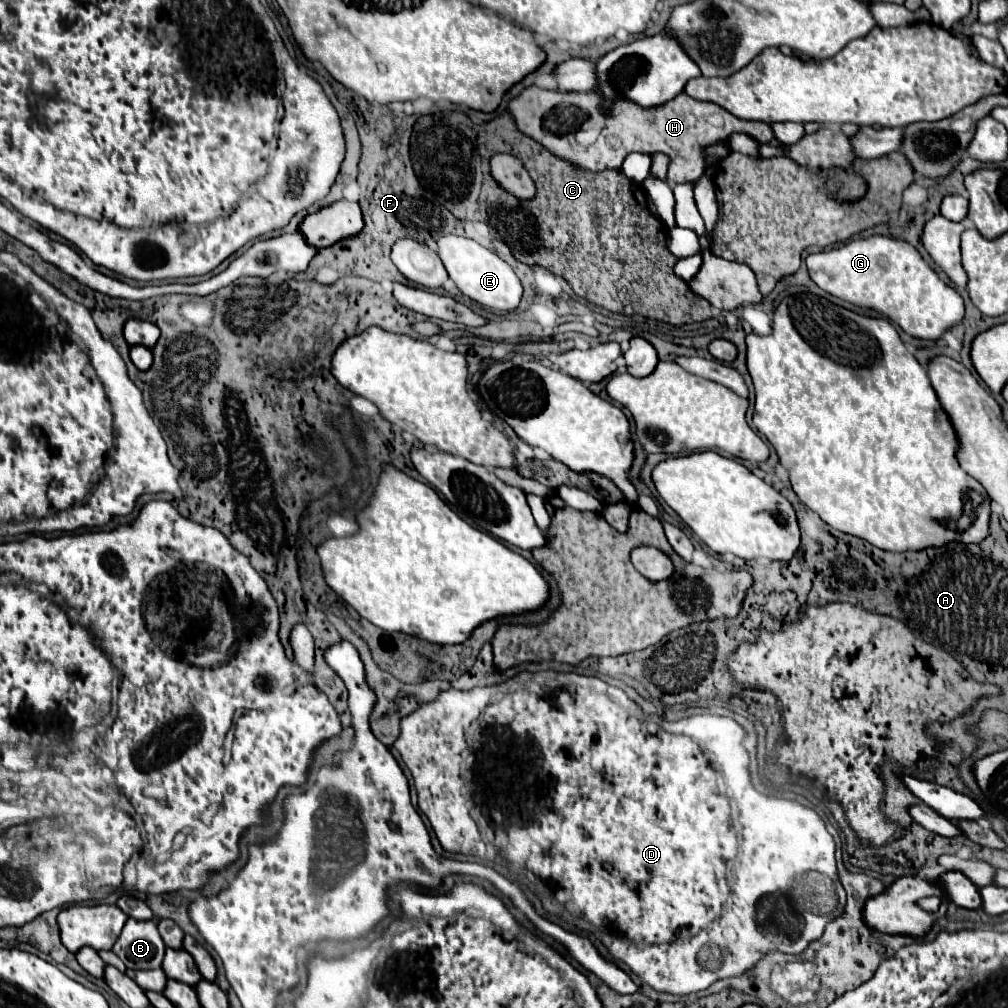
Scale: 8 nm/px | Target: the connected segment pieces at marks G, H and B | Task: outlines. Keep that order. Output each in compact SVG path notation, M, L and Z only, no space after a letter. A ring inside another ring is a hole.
M881 235L853 239L839 249L809 255L805 263L817 287L847 303L885 315L915 339L935 341L963 319L961 295L945 285L919 251L905 241Z
M531 85L527 87L517 99L513 99L509 103L509 111L511 115L515 117L517 121L517 127L533 137L535 141L539 141L543 147L547 147L551 153L563 157L565 161L571 161L573 165L579 165L587 171L605 171L605 169L621 169L621 163L625 161L625 157L633 151L639 151L639 153L659 153L663 151L665 155L667 153L679 153L683 157L681 161L681 169L675 169L675 185L679 183L691 183L695 181L693 185L693 199L695 199L695 205L707 225L707 235L711 235L713 227L715 227L715 221L717 221L717 201L715 201L715 187L713 187L713 181L707 177L707 175L701 175L705 171L703 167L703 145L713 145L715 141L727 141L733 133L745 133L749 137L753 137L755 141L763 143L763 141L771 141L773 139L773 133L771 133L771 127L767 123L761 123L761 121L744 121L741 120L725 109L721 109L719 105L711 103L711 101L697 101L693 97L689 97L687 93L679 93L675 99L667 101L667 105L659 105L659 107L653 107L653 109L645 109L629 99L615 99L613 105L611 105L611 115L603 115L601 107L605 105L605 99L601 97L601 93L597 91L589 91L589 93L563 93L563 91L549 91L549 89L541 89L537 85ZM585 125L585 129L597 129L599 131L599 137L593 145L581 145L577 143L575 139L575 133L581 131Z
M129 919L111 951L127 969L157 969L161 967L165 945L155 921Z

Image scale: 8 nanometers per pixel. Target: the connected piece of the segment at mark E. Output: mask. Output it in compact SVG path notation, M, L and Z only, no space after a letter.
M445 235L437 241L437 245L439 245L437 253L439 253L449 277L453 279L453 283L465 297L477 301L479 305L483 305L487 309L497 309L497 311L517 309L521 295L523 295L523 287L521 287L515 271L501 257L497 257L493 251L485 249L477 241L459 237L459 235Z

